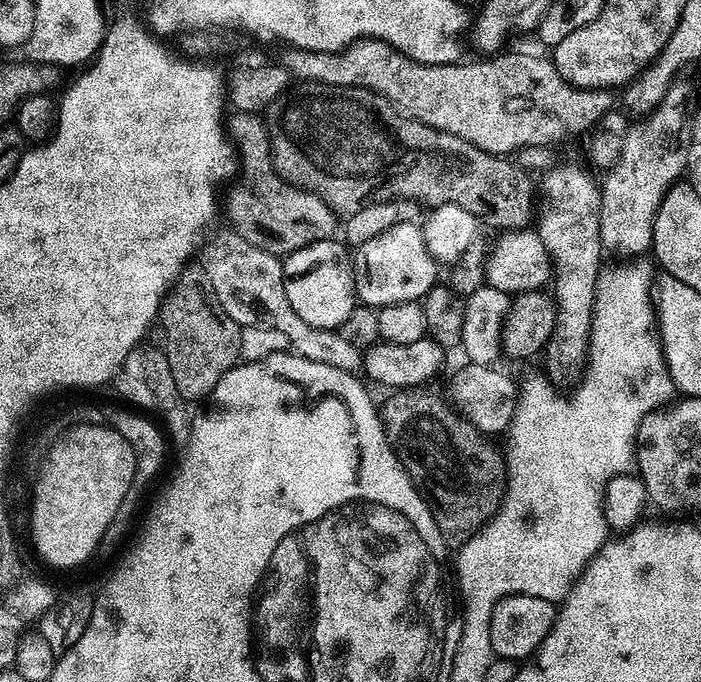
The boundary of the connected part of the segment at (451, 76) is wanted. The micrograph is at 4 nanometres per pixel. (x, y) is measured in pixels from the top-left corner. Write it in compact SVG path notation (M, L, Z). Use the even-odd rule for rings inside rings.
M361 38L351 44L337 49L336 52L315 52L306 48L289 47L288 52L278 56L279 63L297 81L317 80L323 84L334 86L354 86L368 88L372 92L382 94L391 104L396 105L406 116L422 122L426 126L434 126L446 134L454 134L492 156L507 157L508 152L523 149L528 145L552 146L555 140L563 136L576 136L587 128L592 128L608 112L612 104L613 93L608 90L591 88L574 88L560 77L555 64L547 55L535 56L532 52L501 51L491 58L480 58L473 64L423 64L411 60L394 46L384 40Z

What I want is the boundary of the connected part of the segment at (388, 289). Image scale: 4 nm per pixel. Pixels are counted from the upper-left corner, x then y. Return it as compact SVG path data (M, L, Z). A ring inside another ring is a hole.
M419 223L390 226L355 249L352 260L352 279L356 281L356 294L361 305L379 310L394 302L423 301L424 295L436 287L438 262L430 254Z

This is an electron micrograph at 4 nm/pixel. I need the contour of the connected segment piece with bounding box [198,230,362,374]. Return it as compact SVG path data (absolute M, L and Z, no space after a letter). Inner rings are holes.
M231 230L210 236L199 249L198 263L206 270L206 278L210 278L212 293L218 298L222 310L226 310L226 314L230 314L236 324L280 330L289 338L289 349L296 355L310 358L310 362L322 362L322 366L334 366L334 370L353 374L361 371L361 349L346 342L337 329L310 326L310 322L294 314L294 306L290 306L290 298L286 298L284 293L284 265L281 257L246 242L246 238Z

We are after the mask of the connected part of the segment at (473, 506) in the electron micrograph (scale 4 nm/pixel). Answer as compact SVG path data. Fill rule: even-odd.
M428 390L393 391L385 398L384 405L382 403L379 405L378 411L381 420L384 421L384 437L388 440L388 445L393 447L408 444L406 448L398 450L396 456L408 471L408 477L434 505L434 515L441 541L449 549L456 550L461 544L465 544L482 525L487 524L488 519L500 508L500 502L506 491L504 457L498 451L497 445L495 448L488 441L491 439L479 432L469 420L464 419L451 407L439 408L432 401L431 394L424 391Z

